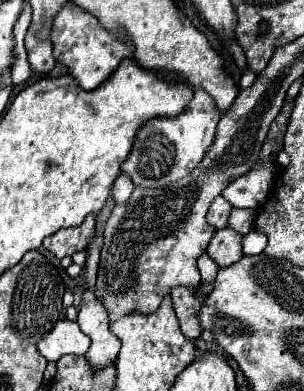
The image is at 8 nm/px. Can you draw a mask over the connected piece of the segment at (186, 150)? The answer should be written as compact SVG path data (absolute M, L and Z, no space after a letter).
M193 89L195 97L187 109L175 119L153 119L137 133L129 161L123 163L123 175L131 177L135 187L161 187L175 183L187 175L203 161L205 153L215 141L215 129L223 113L211 95L201 89Z

